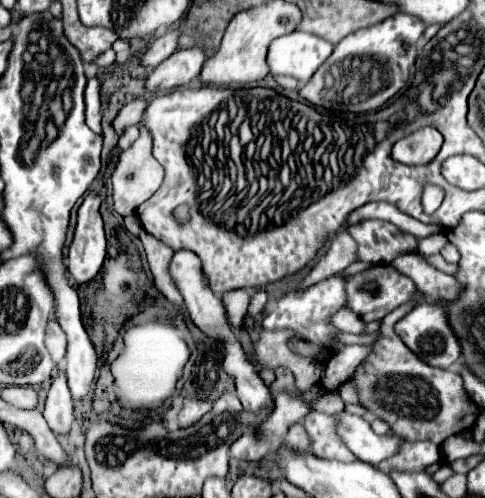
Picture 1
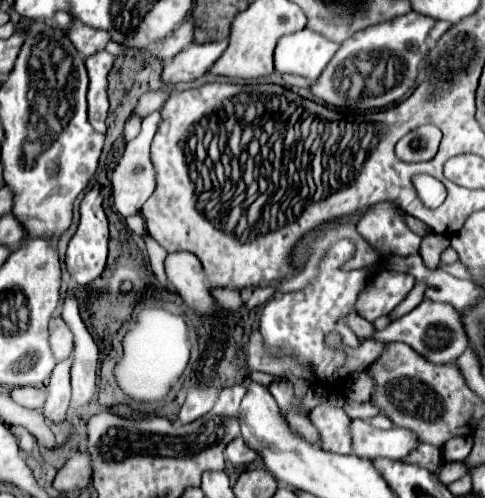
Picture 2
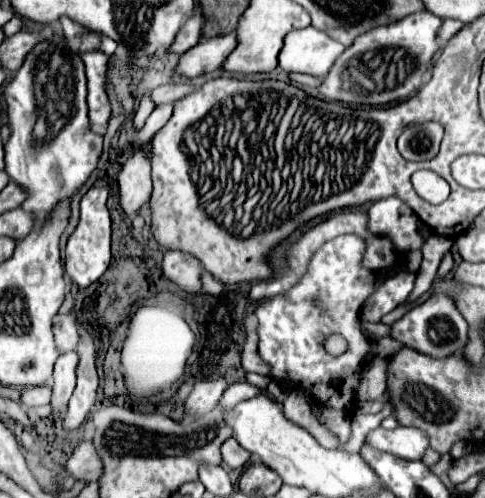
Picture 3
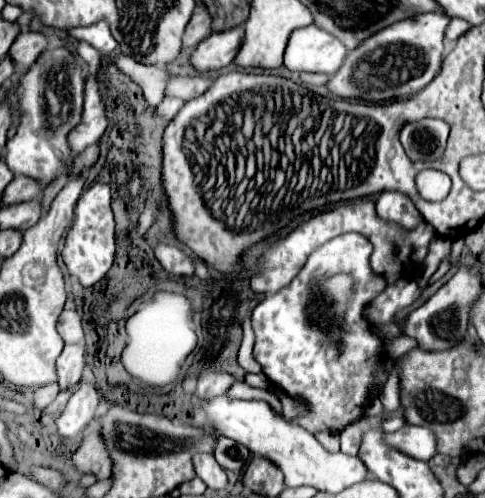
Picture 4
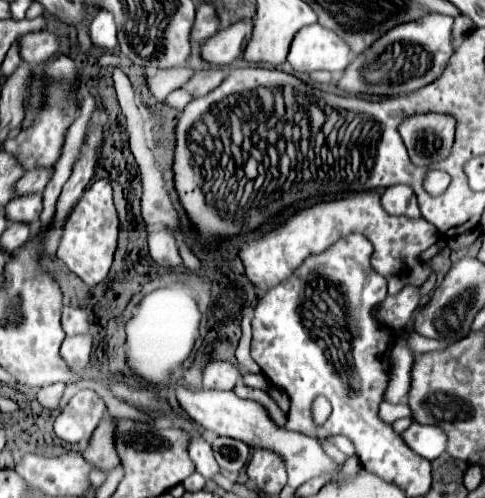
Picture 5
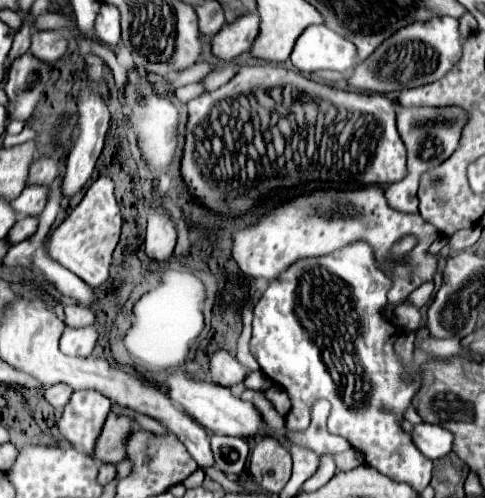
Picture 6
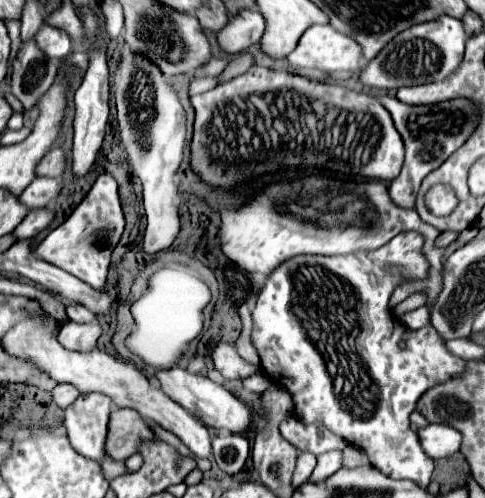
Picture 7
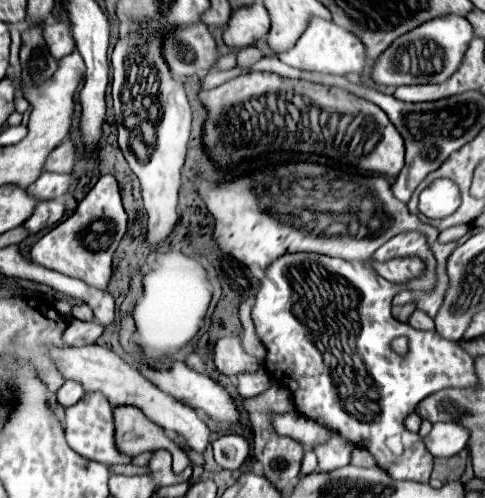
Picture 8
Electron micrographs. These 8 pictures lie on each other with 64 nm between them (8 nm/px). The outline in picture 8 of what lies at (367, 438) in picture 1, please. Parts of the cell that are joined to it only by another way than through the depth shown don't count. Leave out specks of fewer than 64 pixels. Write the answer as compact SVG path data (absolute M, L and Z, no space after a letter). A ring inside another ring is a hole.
M456 422L432 424L432 430L424 438L424 444L432 456L448 458L458 454L468 442L468 430Z

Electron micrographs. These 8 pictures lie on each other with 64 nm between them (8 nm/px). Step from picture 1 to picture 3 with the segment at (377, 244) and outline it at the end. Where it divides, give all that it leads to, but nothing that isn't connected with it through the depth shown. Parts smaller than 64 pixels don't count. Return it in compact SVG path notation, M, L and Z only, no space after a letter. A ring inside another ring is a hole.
M394 196L378 200L368 208L368 228L372 228L376 236L390 236L402 254L420 250L424 244L416 222L416 214Z

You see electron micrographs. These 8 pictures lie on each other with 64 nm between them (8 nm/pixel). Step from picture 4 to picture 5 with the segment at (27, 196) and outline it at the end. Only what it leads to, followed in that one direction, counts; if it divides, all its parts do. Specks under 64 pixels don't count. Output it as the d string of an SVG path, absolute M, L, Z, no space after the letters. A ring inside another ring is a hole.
M34 168L24 172L24 176L16 182L16 196L26 196L26 194L40 194L44 190L44 186L48 184L52 172L48 172L46 168Z

